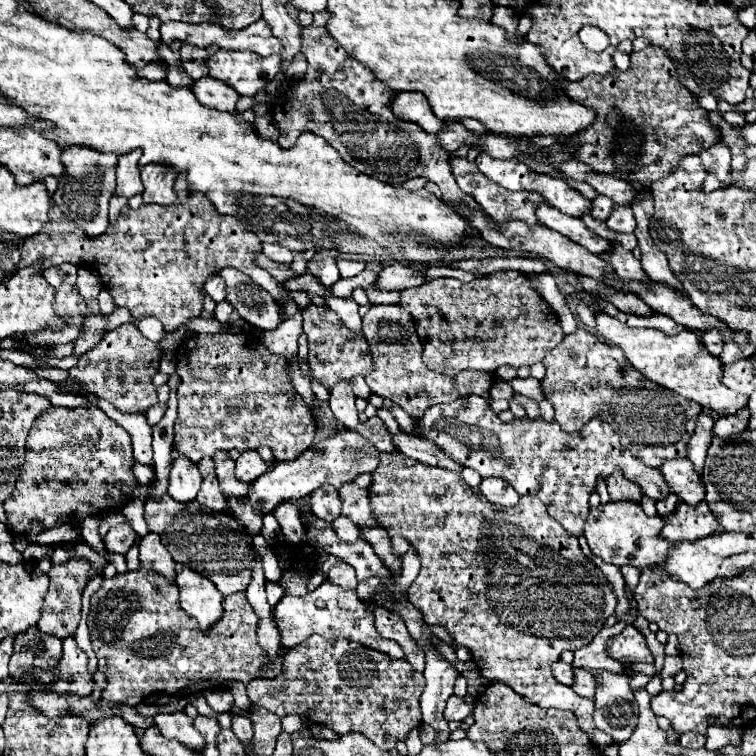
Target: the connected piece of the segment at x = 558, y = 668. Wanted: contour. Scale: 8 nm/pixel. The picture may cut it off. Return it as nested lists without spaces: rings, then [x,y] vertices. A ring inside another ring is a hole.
[[[561,660],[553,662],[551,664],[551,672],[553,672],[553,678],[565,686],[571,686],[573,684],[573,666],[571,664],[565,664]]]

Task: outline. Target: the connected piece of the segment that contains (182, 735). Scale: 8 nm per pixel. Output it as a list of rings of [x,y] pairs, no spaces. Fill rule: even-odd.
[[[185,712],[157,714],[155,724],[165,738],[175,738],[181,744],[185,744],[187,748],[193,748],[193,750],[205,748],[205,738],[195,730],[193,718],[189,718]]]

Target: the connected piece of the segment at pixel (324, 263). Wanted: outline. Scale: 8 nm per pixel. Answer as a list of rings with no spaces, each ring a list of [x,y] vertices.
[[[315,256],[315,258],[311,258],[307,262],[307,270],[315,278],[319,278],[319,282],[323,286],[333,286],[339,280],[339,268],[335,264],[335,258],[331,258],[331,256],[325,256],[325,258]]]

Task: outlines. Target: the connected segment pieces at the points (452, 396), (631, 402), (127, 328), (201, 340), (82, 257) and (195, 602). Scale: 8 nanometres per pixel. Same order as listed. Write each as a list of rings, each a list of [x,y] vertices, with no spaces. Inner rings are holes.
[[[399,304],[371,306],[371,310],[363,316],[363,332],[373,354],[373,372],[365,378],[369,388],[373,390],[373,394],[389,398],[391,402],[401,406],[409,416],[421,418],[429,406],[453,402],[469,394],[489,398],[489,390],[495,384],[495,374],[465,370],[465,372],[459,372],[457,376],[445,376],[429,370],[423,364],[421,360],[423,346],[415,330],[413,316],[407,310],[403,310]],[[397,314],[401,314],[401,318],[397,318]]]
[[[579,328],[577,332],[565,336],[557,348],[547,352],[543,364],[547,366],[547,374],[541,380],[545,398],[555,408],[555,420],[565,428],[567,432],[575,432],[583,424],[587,424],[591,418],[603,418],[609,424],[613,424],[615,432],[621,436],[625,448],[631,450],[633,456],[641,458],[649,466],[659,466],[669,458],[685,458],[687,456],[687,444],[693,436],[697,416],[701,414],[701,406],[693,404],[693,400],[685,400],[683,396],[677,396],[675,392],[665,392],[665,388],[659,388],[655,384],[649,384],[649,380],[643,380],[639,372],[633,372],[629,364],[625,364],[625,356],[621,348],[601,342],[595,334]]]
[[[121,324],[115,330],[109,330],[105,334],[105,338],[97,344],[97,348],[89,350],[87,354],[83,354],[79,358],[79,364],[75,368],[71,368],[69,372],[73,374],[73,378],[77,378],[77,380],[83,382],[85,392],[93,392],[95,396],[111,402],[119,412],[129,412],[129,414],[131,412],[139,412],[141,414],[147,408],[151,408],[153,404],[157,404],[157,392],[155,392],[153,382],[151,382],[151,376],[157,372],[159,362],[161,362],[161,348],[159,348],[159,344],[147,340],[139,332],[139,328],[135,324]]]
[[[195,334],[193,338],[185,338],[185,342],[179,344],[179,348],[175,350],[175,358],[177,358],[177,374],[181,376],[181,384],[177,388],[177,398],[179,398],[179,416],[175,422],[175,444],[173,448],[179,450],[181,454],[185,454],[187,460],[191,460],[193,464],[197,464],[201,460],[201,456],[211,456],[217,450],[257,450],[261,444],[269,446],[273,450],[273,456],[277,462],[281,460],[295,460],[301,452],[305,452],[311,444],[313,444],[313,436],[315,436],[315,420],[313,414],[309,412],[309,408],[305,408],[305,404],[301,404],[301,398],[293,392],[293,388],[289,388],[289,376],[285,376],[285,358],[271,354],[269,348],[259,340],[253,338],[251,334]]]
[[[181,192],[177,202],[171,206],[157,206],[157,204],[143,204],[141,208],[133,210],[125,206],[119,212],[117,224],[109,224],[107,232],[101,236],[87,236],[79,226],[69,222],[63,214],[53,220],[53,224],[45,226],[37,236],[25,240],[25,254],[21,258],[21,266],[31,264],[33,260],[41,258],[43,268],[59,266],[63,262],[75,266],[91,266],[99,272],[105,280],[105,288],[111,292],[113,302],[117,308],[127,308],[135,320],[143,320],[147,316],[157,318],[165,332],[173,332],[187,324],[191,318],[201,316],[203,300],[205,300],[205,282],[209,276],[217,274],[225,266],[241,266],[241,272],[251,276],[261,288],[265,288],[275,300],[281,298],[283,286],[273,280],[273,276],[255,264],[255,256],[261,252],[259,238],[243,226],[243,222],[235,216],[223,216],[217,212],[213,202],[199,192]]]
[[[177,564],[175,582],[179,586],[179,602],[189,616],[197,618],[203,632],[207,632],[209,624],[221,618],[221,592],[217,592],[215,584],[211,584],[205,576],[193,572],[191,568]]]

